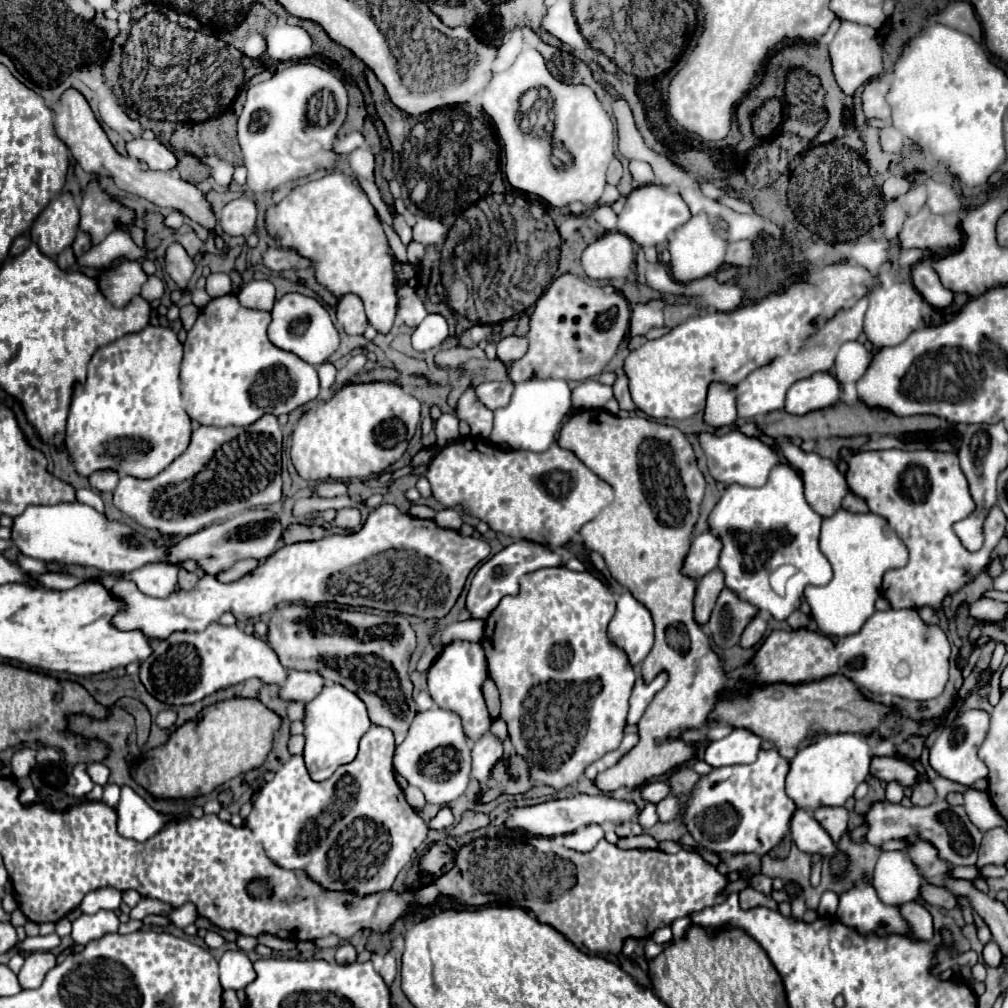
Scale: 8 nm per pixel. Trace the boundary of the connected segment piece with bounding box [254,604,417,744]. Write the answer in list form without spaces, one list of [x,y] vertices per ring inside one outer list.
[[[287,604],[271,614],[267,625],[259,621],[254,627],[259,637],[267,633],[265,642],[285,668],[317,672],[325,680],[345,686],[365,702],[373,724],[393,730],[397,744],[407,736],[417,714],[413,684],[407,674],[415,650],[415,632],[403,614],[311,610],[309,606]]]

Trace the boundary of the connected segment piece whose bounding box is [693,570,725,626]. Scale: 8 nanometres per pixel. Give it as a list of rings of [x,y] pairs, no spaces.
[[[719,570],[709,572],[707,576],[703,576],[703,580],[697,582],[693,614],[695,614],[695,622],[699,626],[705,626],[709,622],[711,610],[713,610],[713,606],[717,602],[717,596],[723,588],[725,588],[725,582],[723,582],[723,574]]]

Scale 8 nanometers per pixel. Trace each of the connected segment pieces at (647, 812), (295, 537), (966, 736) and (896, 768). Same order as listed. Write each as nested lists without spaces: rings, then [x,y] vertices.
[[[645,804],[645,808],[643,808],[643,810],[639,812],[639,816],[637,816],[637,822],[643,826],[643,830],[651,828],[653,824],[657,824],[659,818],[655,816],[655,804]]]
[[[291,524],[283,532],[283,544],[295,544],[295,542],[311,542],[321,540],[325,536],[325,530],[321,526],[303,526],[303,524]]]
[[[971,708],[965,712],[959,712],[959,716],[953,716],[939,732],[935,744],[931,746],[929,764],[931,768],[953,782],[971,786],[975,780],[987,776],[987,766],[977,758],[979,744],[983,744],[983,736],[987,736],[987,724],[989,724],[989,712],[981,708]]]
[[[875,758],[871,762],[871,774],[883,782],[897,782],[903,788],[915,788],[919,784],[919,772],[897,758]]]

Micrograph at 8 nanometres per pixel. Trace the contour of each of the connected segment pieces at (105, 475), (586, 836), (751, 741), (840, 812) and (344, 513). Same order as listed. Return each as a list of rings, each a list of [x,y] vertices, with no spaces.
[[[95,472],[89,476],[91,488],[99,492],[113,492],[117,482],[119,482],[119,476],[115,476],[115,472]]]
[[[589,824],[571,834],[565,834],[563,846],[577,850],[577,852],[591,852],[601,838],[603,838],[603,828],[599,824]]]
[[[733,728],[729,736],[709,742],[703,760],[713,766],[733,766],[733,764],[751,764],[761,750],[761,738],[745,728]]]
[[[819,806],[815,808],[813,816],[835,842],[839,842],[839,838],[847,834],[849,814],[843,806]]]
[[[343,508],[343,510],[337,510],[337,516],[335,516],[335,522],[333,522],[337,528],[345,528],[345,530],[353,530],[361,524],[361,514],[357,508]]]

